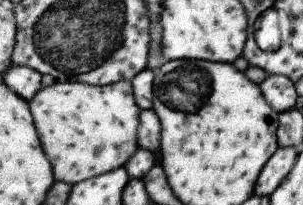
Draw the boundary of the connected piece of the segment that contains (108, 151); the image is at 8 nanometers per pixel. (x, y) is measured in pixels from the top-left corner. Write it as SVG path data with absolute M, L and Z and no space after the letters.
M77 81L54 82L41 87L28 107L55 181L74 185L123 167L138 149L136 128L141 110L135 104L130 81L105 86Z

